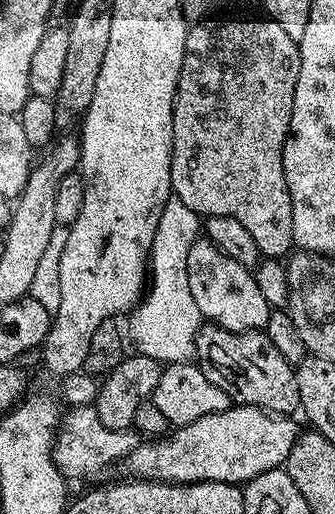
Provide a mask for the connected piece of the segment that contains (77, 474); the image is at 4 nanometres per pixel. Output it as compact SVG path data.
M96 406L75 407L64 416L63 426L53 440L53 460L66 480L93 479L108 467L115 466L120 459L121 462L128 460L138 442L138 436L132 430L107 429L107 425L99 421Z

